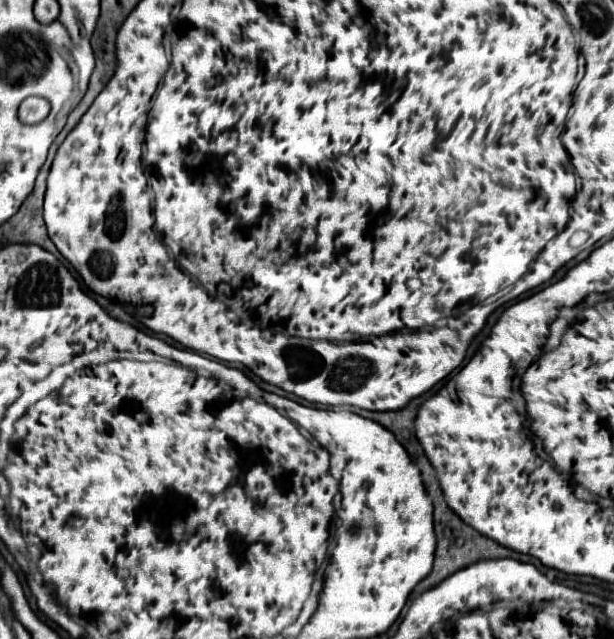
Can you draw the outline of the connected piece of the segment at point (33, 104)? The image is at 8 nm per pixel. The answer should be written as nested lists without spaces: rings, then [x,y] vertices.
[[[27,97],[19,107],[19,121],[21,123],[37,123],[49,115],[49,101],[43,97]]]

